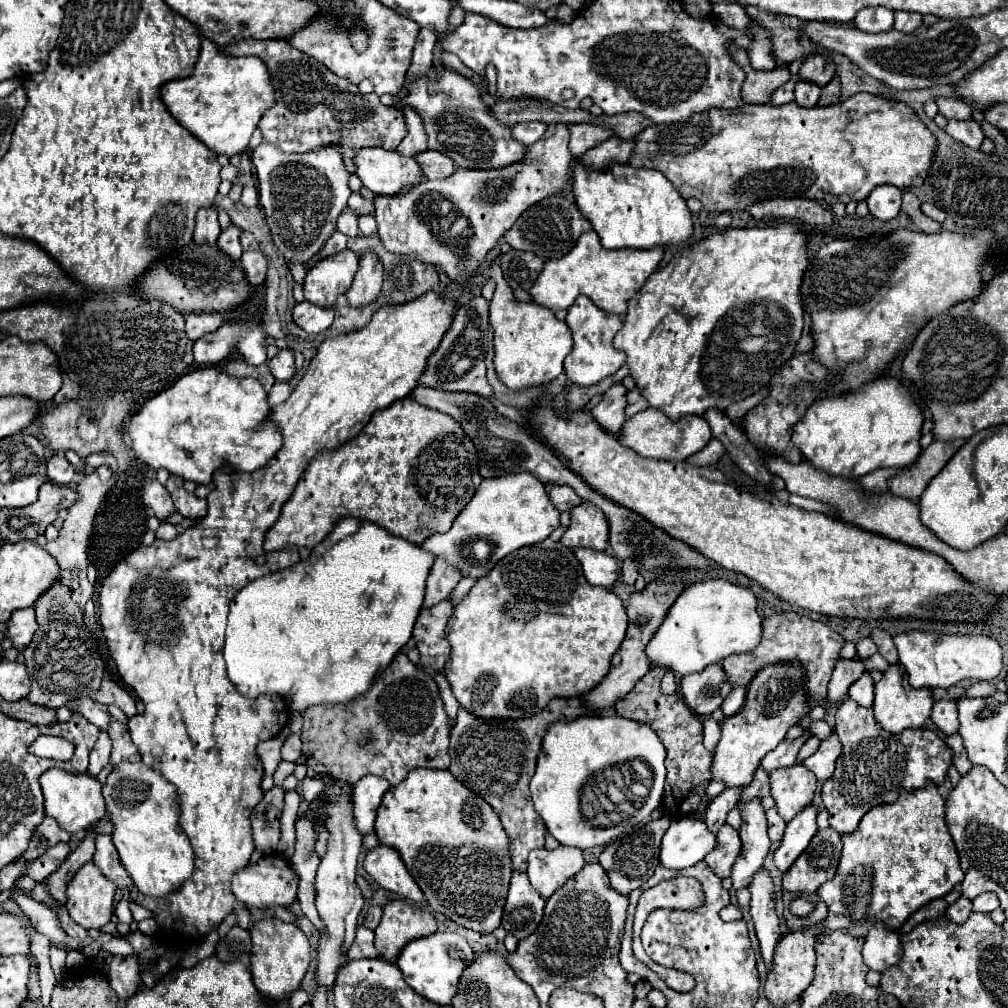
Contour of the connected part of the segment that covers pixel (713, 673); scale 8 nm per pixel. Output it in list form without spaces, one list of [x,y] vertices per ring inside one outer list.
[[[710,664],[706,672],[684,676],[680,682],[686,704],[700,716],[710,716],[722,706],[722,700],[730,694],[732,686],[726,680],[726,672],[720,664]]]

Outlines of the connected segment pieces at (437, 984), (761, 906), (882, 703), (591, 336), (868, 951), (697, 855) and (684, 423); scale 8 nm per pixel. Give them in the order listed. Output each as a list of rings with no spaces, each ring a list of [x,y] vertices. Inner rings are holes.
[[[430,934],[418,940],[412,940],[404,950],[400,950],[396,966],[404,974],[404,980],[410,988],[414,988],[420,996],[436,1002],[436,1004],[450,1004],[452,996],[458,990],[458,980],[462,976],[462,970],[468,966],[468,962],[452,958],[448,954],[448,942],[442,934]]]
[[[760,868],[750,882],[750,916],[756,926],[756,936],[760,940],[760,950],[768,968],[772,968],[774,948],[780,940],[778,932],[778,916],[774,910],[774,884],[772,876],[766,868]]]
[[[892,664],[882,672],[882,678],[874,684],[874,716],[882,728],[888,732],[902,732],[904,728],[922,728],[930,718],[932,710],[932,694],[930,688],[912,688],[904,678],[904,668],[900,664]]]
[[[578,296],[576,302],[568,308],[566,324],[572,330],[574,346],[572,346],[572,352],[564,360],[564,372],[566,372],[566,376],[572,384],[592,386],[592,384],[600,382],[602,378],[612,376],[626,362],[626,354],[622,350],[614,350],[614,346],[612,346],[612,340],[614,340],[616,332],[624,324],[620,316],[610,314],[606,310],[600,310],[586,296]]]
[[[876,922],[864,940],[862,956],[868,968],[876,972],[884,972],[890,966],[896,966],[902,958],[898,934],[888,930],[882,922]]]
[[[690,816],[676,818],[662,838],[660,862],[672,870],[688,868],[704,860],[704,856],[712,852],[714,846],[716,836],[706,828],[702,820],[692,820]]]
[[[648,408],[644,412],[638,412],[634,418],[626,420],[626,424],[620,430],[620,438],[626,448],[632,448],[644,458],[678,462],[700,452],[712,438],[712,432],[702,416],[682,416],[682,420],[670,420],[664,412],[658,412],[656,408]],[[678,448],[682,448],[682,454],[678,454]]]

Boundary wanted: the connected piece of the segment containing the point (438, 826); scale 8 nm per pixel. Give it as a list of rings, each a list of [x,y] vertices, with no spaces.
[[[416,768],[402,784],[390,788],[378,808],[376,834],[382,844],[400,852],[410,876],[422,888],[432,910],[444,914],[446,918],[458,922],[464,928],[482,934],[492,934],[492,930],[500,926],[512,878],[512,862],[508,848],[510,838],[502,828],[502,822],[494,808],[486,804],[486,800],[470,792],[466,786],[462,786],[454,776],[450,776],[448,770]]]

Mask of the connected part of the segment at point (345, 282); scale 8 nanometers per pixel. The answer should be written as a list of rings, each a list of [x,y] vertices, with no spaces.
[[[342,250],[314,264],[304,278],[306,300],[318,306],[334,306],[336,298],[344,294],[358,270],[358,254],[352,250]]]

